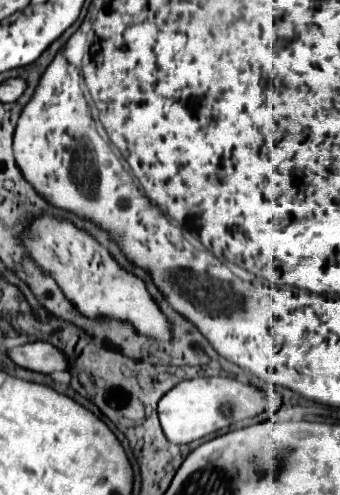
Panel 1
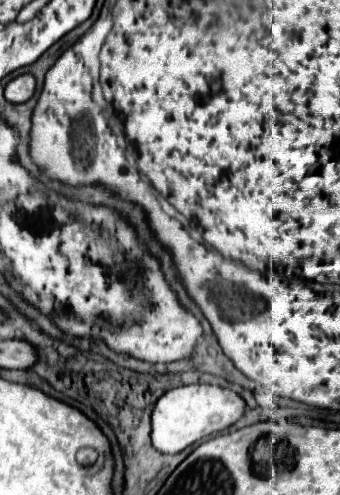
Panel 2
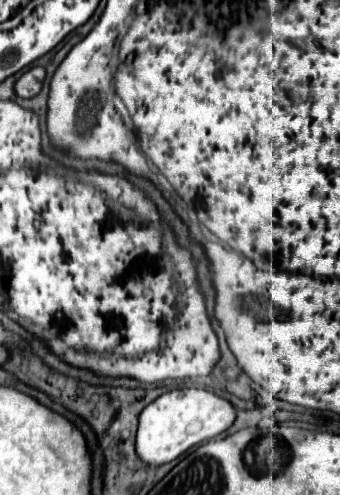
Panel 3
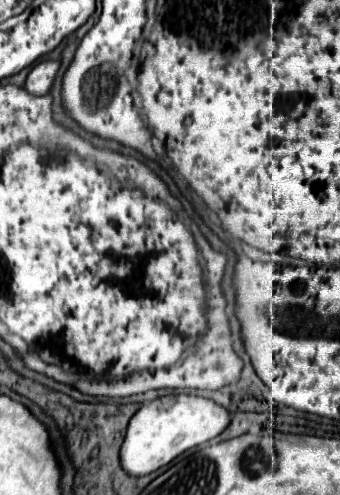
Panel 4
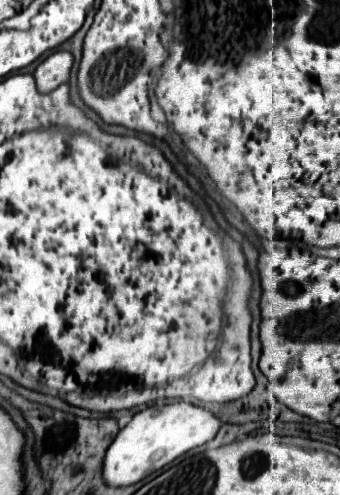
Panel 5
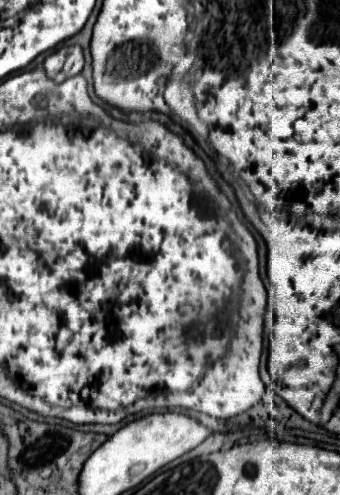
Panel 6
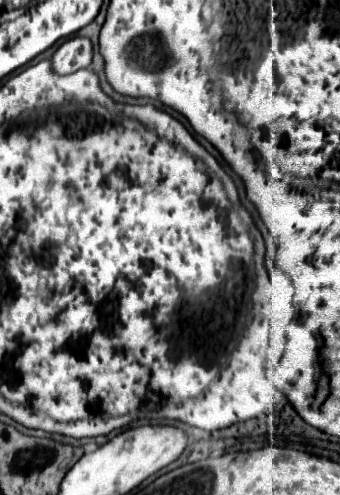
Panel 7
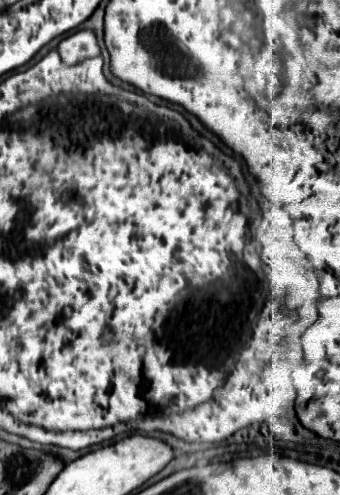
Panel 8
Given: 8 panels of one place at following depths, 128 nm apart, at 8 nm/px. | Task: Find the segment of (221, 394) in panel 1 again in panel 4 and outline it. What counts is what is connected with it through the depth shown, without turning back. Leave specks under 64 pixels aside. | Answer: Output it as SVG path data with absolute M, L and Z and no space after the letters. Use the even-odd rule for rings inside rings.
M178 394L174 404L168 410L164 410L164 396L156 398L144 404L130 420L126 440L122 444L124 470L132 476L150 474L172 462L188 448L194 448L202 442L216 438L218 434L224 432L228 424L230 424L230 412L224 406L216 404L214 400L194 394Z

